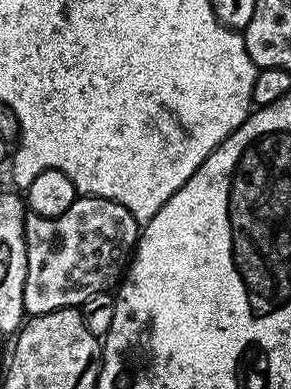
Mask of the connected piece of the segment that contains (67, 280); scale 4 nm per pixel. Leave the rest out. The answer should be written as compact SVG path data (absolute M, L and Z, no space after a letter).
M80 196L65 211L56 217L28 216L25 220L25 247L27 248L27 282L23 296L24 314L36 317L58 309L81 307L85 299L98 293L114 290L120 284L129 258L139 240L140 222L129 215L121 203L100 197Z

